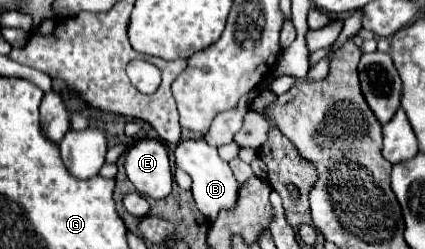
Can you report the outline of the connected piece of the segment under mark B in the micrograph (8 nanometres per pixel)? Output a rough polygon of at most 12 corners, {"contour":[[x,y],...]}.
{"contour":[[202,138],[174,150],[208,222],[234,208],[240,184]]}

